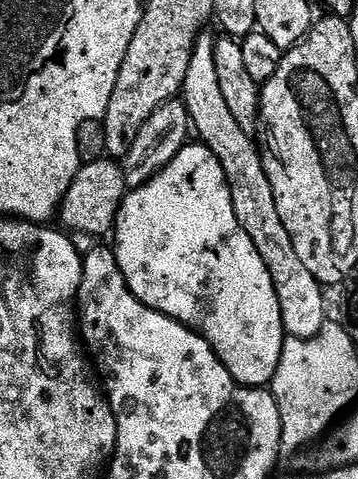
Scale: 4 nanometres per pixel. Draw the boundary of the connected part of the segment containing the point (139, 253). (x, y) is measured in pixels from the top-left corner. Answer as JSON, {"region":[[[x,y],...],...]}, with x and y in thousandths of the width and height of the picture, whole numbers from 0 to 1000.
{"region":[[[520,299],[464,351],[430,363],[399,390],[369,395],[352,407],[327,443],[310,501],[318,501],[313,520],[327,532],[332,564],[388,630],[553,693],[676,810],[760,804],[802,708],[791,656],[779,647],[779,614],[768,614],[768,589],[757,589],[746,547],[735,547],[723,522],[712,522],[701,489],[690,489],[690,480],[668,472],[668,455],[656,455],[634,363],[623,363],[612,330],[601,330],[575,301]]]}

